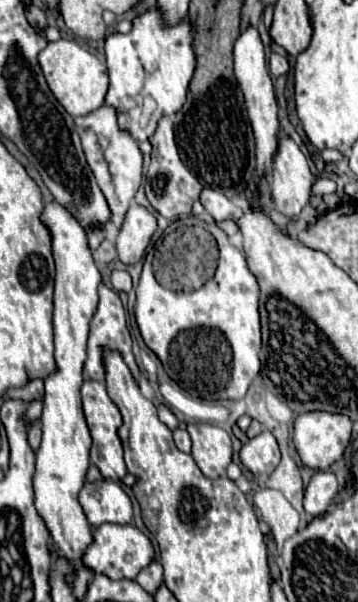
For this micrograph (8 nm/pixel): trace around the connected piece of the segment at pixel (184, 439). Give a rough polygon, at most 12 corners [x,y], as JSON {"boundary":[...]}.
{"boundary":[[187,430],[173,432],[175,444],[181,452],[191,452],[191,438]]}

